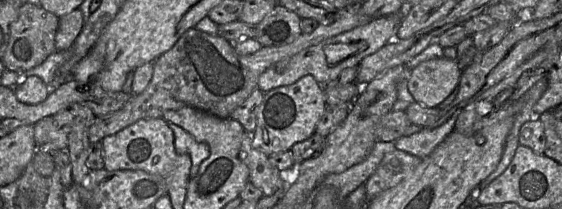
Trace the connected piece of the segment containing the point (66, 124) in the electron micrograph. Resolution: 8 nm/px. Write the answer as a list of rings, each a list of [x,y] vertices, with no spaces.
[[[62,110],[35,123],[33,126],[36,148],[48,152],[66,151],[73,122],[74,115],[69,110]]]

